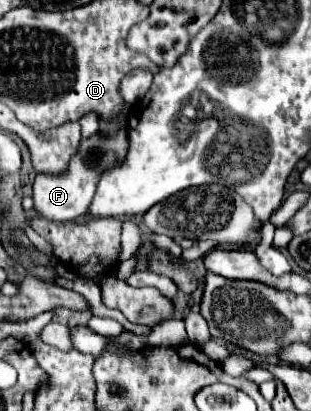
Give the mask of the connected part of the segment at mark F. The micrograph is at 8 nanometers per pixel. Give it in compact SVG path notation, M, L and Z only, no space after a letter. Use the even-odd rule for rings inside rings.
M119 131L111 137L95 133L87 139L81 139L77 153L69 159L67 169L59 175L47 175L47 173L39 173L35 177L33 183L33 201L35 201L35 209L41 217L47 217L51 221L59 221L59 223L67 223L67 221L79 221L85 217L85 213L89 211L89 205L95 197L97 191L97 183L99 177L103 175L103 171L113 169L115 165L119 165L123 161L123 157L127 155L127 133Z

